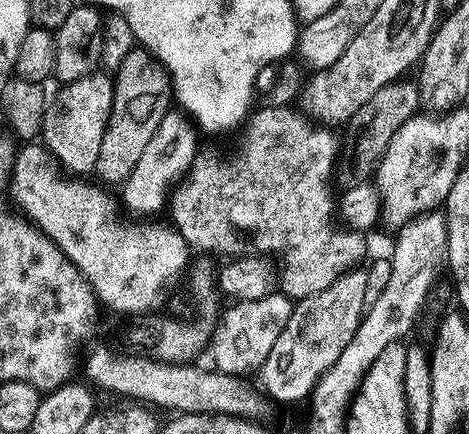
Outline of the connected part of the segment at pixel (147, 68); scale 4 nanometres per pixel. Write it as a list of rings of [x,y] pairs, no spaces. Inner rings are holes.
[[[132,55],[123,57],[116,65],[117,72],[113,76],[113,109],[107,130],[103,134],[103,146],[99,146],[95,169],[96,175],[102,176],[102,181],[123,182],[131,174],[131,170],[135,170],[147,142],[160,129],[162,117],[170,111],[169,100],[171,104],[175,96],[170,73],[164,64],[148,58],[149,60],[137,65],[133,64],[133,59]]]

